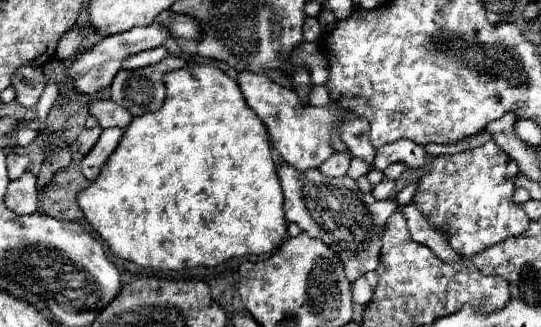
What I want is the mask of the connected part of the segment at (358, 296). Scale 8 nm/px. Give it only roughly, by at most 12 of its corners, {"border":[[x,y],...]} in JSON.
{"border":[[364,276],[352,282],[352,298],[366,304],[372,298]]}

